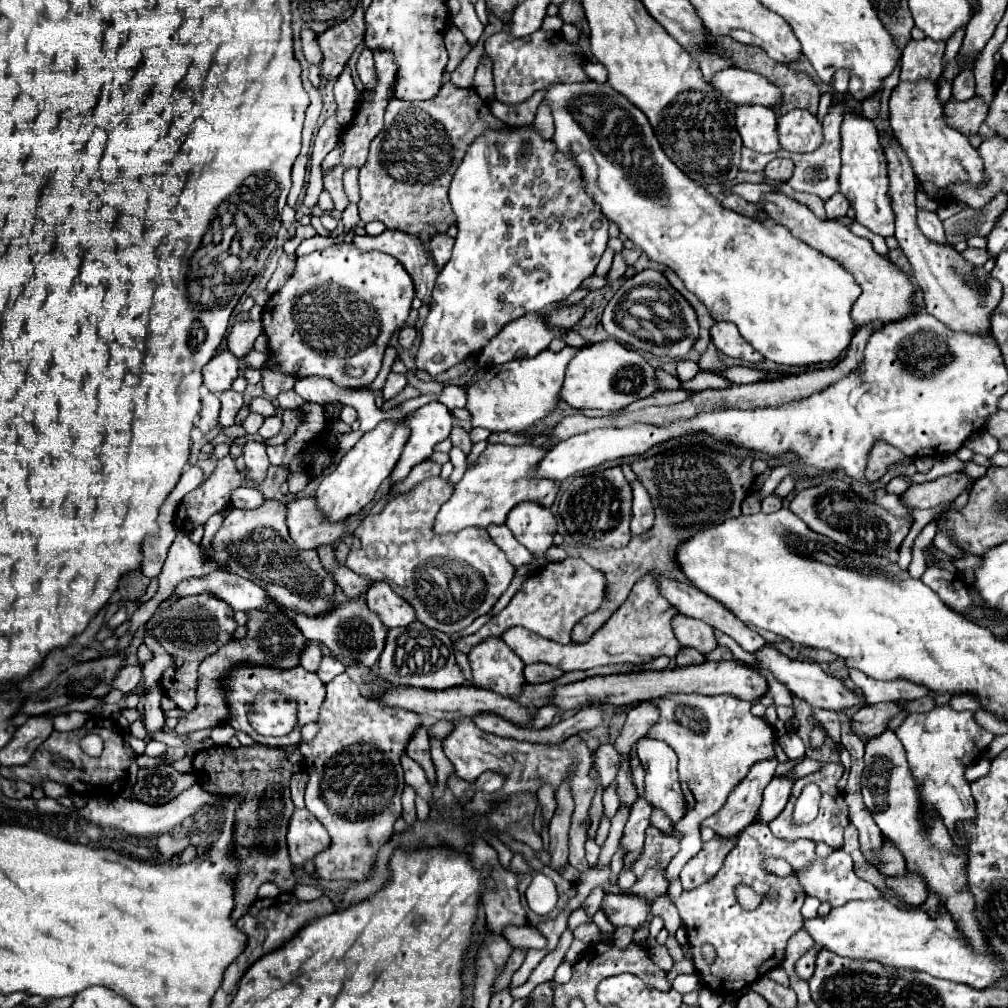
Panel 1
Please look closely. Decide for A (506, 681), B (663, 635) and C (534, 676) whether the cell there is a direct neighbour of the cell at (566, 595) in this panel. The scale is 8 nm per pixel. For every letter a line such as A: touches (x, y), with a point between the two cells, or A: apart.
A: touches (482, 641)
B: touches (535, 633)
C: apart

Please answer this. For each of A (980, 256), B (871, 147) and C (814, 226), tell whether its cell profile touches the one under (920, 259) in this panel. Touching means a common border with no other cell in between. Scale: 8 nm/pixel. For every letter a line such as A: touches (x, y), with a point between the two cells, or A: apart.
A: touches (970, 261)
B: touches (888, 187)
C: touches (913, 281)

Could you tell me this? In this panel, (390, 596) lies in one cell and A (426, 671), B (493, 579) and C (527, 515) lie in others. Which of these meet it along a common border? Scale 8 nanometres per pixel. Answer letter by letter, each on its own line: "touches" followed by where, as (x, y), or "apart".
A: touches (402, 626)
B: touches (398, 595)
C: apart

